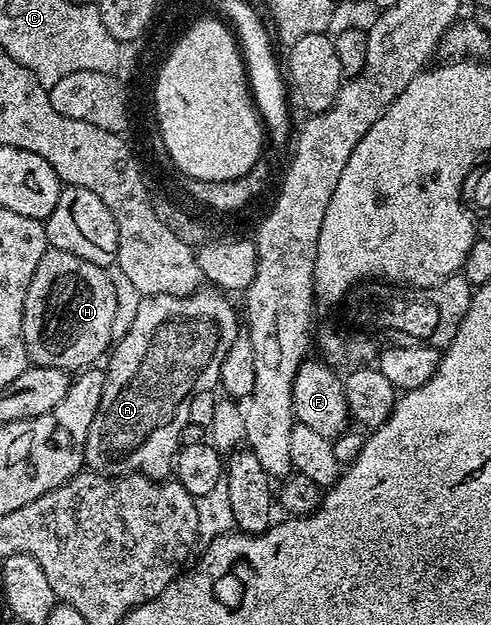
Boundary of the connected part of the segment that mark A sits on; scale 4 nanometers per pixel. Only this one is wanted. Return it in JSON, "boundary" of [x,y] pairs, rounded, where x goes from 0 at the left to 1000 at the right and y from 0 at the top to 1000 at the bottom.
{"boundary":[[[405,464],[389,474],[291,474],[285,490],[277,490],[277,509],[269,509],[261,534],[230,552],[220,570],[224,584],[212,589],[216,610],[175,709],[173,747],[181,754],[222,763],[287,758],[338,765],[348,760],[367,715],[367,691],[387,675],[383,650],[391,650],[399,629],[426,627],[450,610],[456,573],[489,534],[489,506],[460,482],[466,478],[450,466],[420,466]]]}

